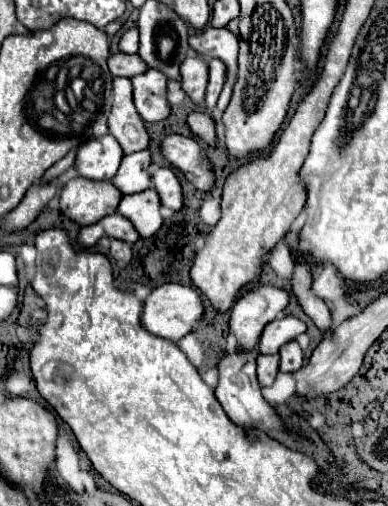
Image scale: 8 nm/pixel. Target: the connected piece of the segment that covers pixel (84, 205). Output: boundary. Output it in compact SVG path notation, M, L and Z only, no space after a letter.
M72 178L62 188L58 208L76 224L88 226L108 214L114 214L120 198L122 194L110 182Z

